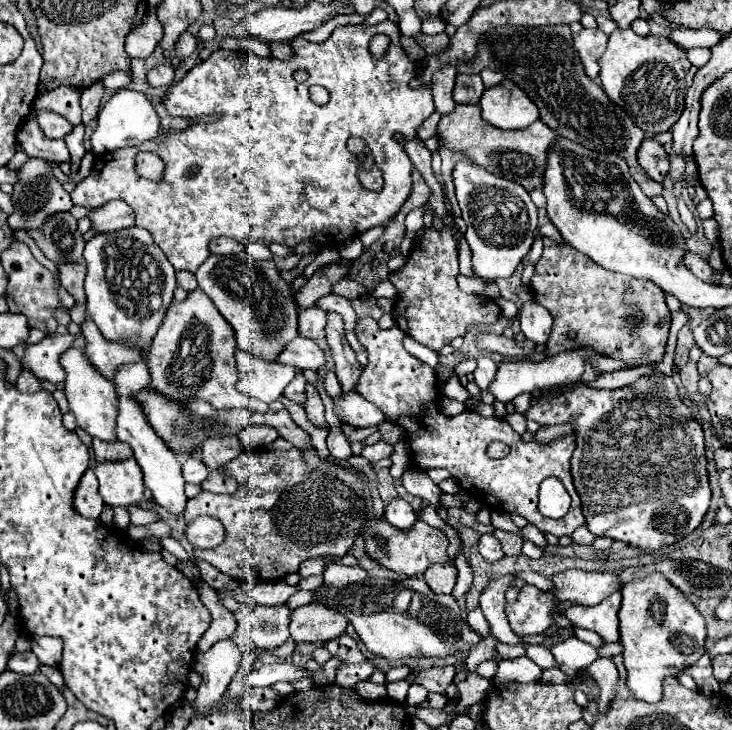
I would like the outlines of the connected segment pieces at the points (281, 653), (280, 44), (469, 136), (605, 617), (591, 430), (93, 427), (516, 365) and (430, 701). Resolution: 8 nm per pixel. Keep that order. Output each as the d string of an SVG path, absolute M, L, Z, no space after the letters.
M290 641L288 643L285 642L284 644L282 644L281 646L277 647L272 651L261 650L261 649L258 649L258 651L260 652L260 654L275 655L280 658L287 659L292 656L294 649L295 649L295 643L293 641Z
M266 41L270 45L270 55L276 59L288 59L292 57L292 49L284 41Z
M456 105L450 115L444 115L440 119L438 137L446 147L464 153L474 163L480 163L494 175L502 175L504 179L520 183L526 191L542 189L544 171L548 163L548 149L558 139L556 131L552 131L540 119L532 123L532 127L524 127L524 131L500 131L498 127L492 127L480 117L478 105Z
M614 591L608 595L608 599L602 599L598 605L592 607L570 607L566 609L566 617L572 621L572 625L592 629L596 631L606 643L620 641L618 635L618 609L620 609L622 593Z
M652 373L640 377L632 385L612 391L576 383L564 393L548 391L538 399L532 399L524 417L536 421L540 427L572 423L576 449L570 459L570 473L592 535L610 537L642 551L654 551L684 539L702 523L712 499L704 431L698 419L690 419L694 415L680 399L672 377Z
M76 323L68 325L70 333L76 335L76 343L70 351L66 351L60 359L64 365L68 377L64 381L64 393L70 403L70 411L76 417L76 423L80 429L90 433L92 437L98 437L102 441L116 441L116 415L118 415L118 395L116 395L116 385L102 377L90 363L86 363L84 357L84 339L80 339L80 327Z
M580 347L580 349L570 349L570 351L562 351L554 357L548 357L544 361L538 361L538 363L532 363L532 361L522 361L522 359L514 359L514 361L502 361L498 365L498 371L496 371L496 377L494 381L490 383L488 391L502 403L508 403L512 401L516 395L520 393L532 393L534 389L542 389L542 387L554 387L554 385L570 385L572 379L584 379L586 375L585 367L587 369L587 380L592 381L601 375L588 361L592 355L600 355L598 351L590 349L590 347Z
M428 693L428 697L424 699L424 702L418 708L434 707L434 709L444 709L444 707L446 707L446 701L448 701L446 695L440 695L440 693Z

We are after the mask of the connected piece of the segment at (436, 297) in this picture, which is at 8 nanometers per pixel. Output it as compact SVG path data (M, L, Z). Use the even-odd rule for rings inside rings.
M444 227L442 231L426 229L418 245L412 245L406 265L390 273L392 285L400 291L398 303L394 303L392 317L396 325L418 343L432 351L440 351L456 337L464 337L466 331L476 323L494 323L500 315L498 305L484 295L466 295L456 285L458 277L458 249L452 231Z

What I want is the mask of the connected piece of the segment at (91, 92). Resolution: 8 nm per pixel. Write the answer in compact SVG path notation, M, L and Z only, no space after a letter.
M96 81L92 87L84 89L82 93L82 123L90 123L100 109L100 101L104 97L104 85L102 81Z

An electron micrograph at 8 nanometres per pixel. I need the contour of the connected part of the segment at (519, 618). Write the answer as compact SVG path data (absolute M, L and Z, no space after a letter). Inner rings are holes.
M524 585L520 597L506 605L510 627L516 635L538 635L554 623L558 599L534 585Z

